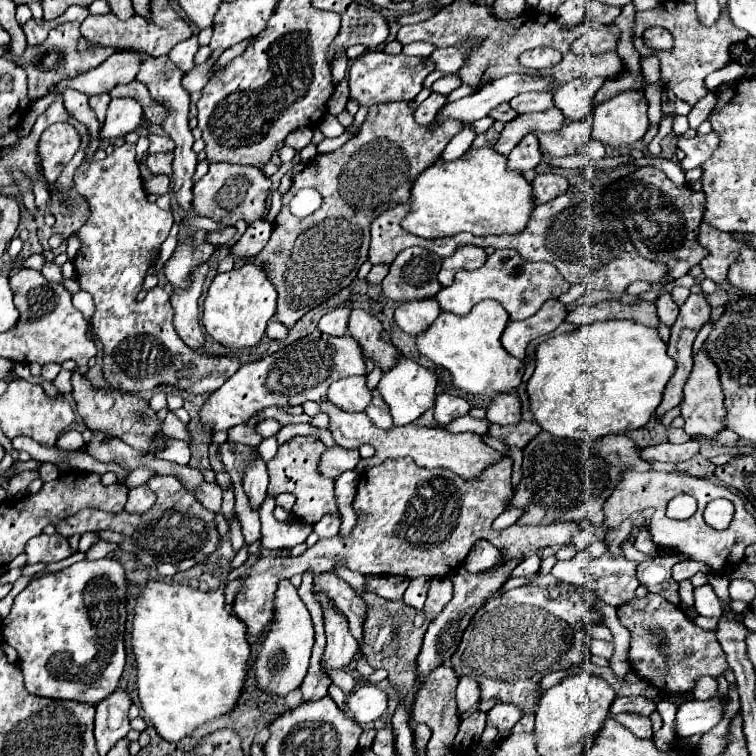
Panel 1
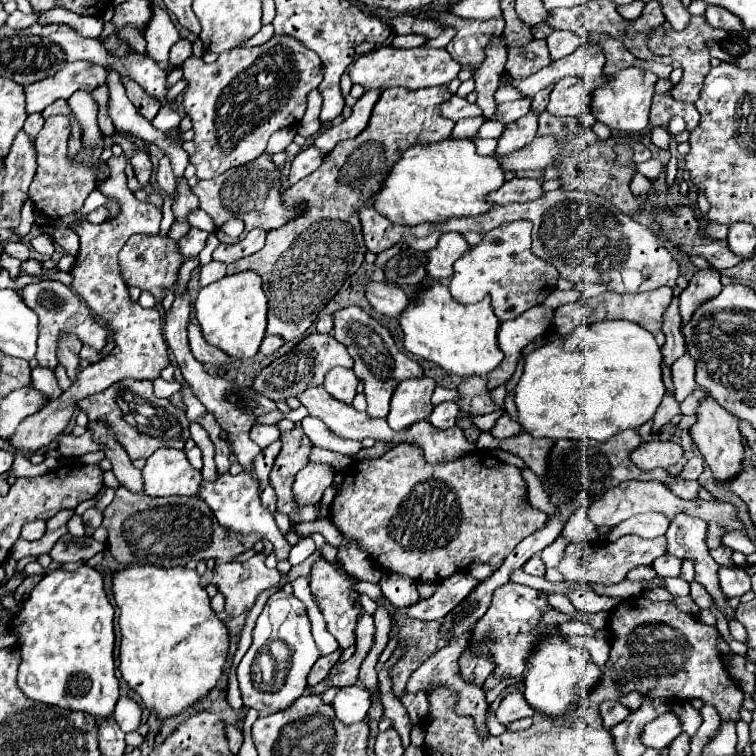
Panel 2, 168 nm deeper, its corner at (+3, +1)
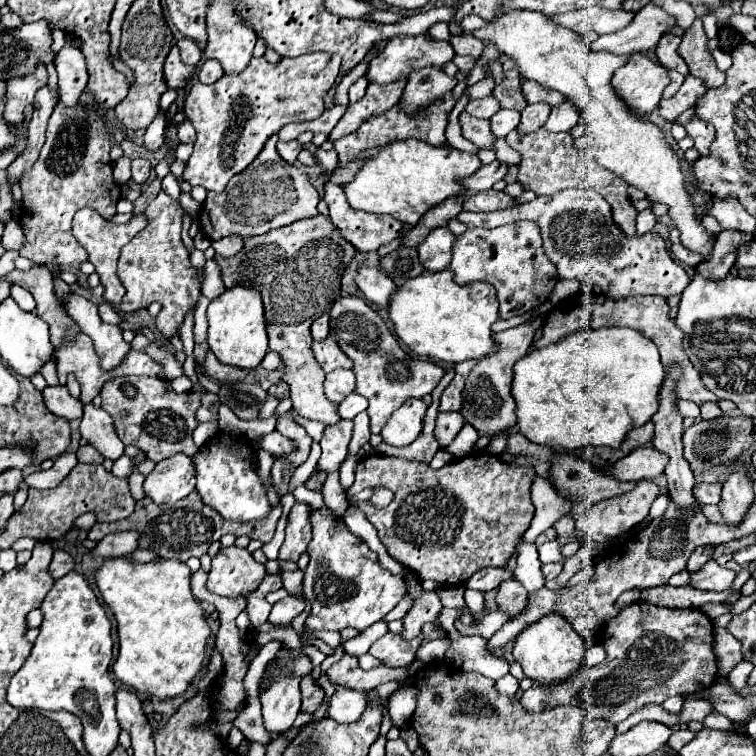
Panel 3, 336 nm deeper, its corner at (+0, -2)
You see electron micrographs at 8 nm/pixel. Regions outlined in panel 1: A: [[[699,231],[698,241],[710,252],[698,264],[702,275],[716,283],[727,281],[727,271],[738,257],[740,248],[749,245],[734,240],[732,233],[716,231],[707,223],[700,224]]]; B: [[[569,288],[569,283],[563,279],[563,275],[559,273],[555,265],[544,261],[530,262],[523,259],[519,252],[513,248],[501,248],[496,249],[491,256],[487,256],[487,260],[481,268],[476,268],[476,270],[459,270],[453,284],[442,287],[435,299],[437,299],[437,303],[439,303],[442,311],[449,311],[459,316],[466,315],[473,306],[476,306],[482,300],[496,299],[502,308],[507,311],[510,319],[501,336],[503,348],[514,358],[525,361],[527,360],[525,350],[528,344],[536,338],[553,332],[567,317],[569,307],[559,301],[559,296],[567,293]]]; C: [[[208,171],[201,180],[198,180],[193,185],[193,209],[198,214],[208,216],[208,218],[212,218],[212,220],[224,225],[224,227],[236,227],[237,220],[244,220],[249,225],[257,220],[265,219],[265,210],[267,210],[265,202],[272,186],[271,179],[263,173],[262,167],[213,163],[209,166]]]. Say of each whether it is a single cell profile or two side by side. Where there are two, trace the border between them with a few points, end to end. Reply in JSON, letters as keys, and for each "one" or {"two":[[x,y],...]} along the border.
{"A":"one","B":{"two":[[558,299],[549,298],[529,317],[510,321]]},"C":"one"}

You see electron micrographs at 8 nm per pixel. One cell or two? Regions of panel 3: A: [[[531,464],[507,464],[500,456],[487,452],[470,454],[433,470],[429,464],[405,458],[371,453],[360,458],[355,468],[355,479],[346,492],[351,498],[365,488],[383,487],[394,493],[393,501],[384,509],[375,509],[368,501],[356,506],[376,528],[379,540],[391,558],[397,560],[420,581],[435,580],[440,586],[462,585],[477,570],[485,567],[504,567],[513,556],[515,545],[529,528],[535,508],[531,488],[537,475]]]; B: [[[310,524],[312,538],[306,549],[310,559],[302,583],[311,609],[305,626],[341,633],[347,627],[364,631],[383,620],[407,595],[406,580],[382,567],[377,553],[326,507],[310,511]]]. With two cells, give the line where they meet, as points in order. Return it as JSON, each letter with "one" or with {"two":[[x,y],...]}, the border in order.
{"A":"one","B":"one"}

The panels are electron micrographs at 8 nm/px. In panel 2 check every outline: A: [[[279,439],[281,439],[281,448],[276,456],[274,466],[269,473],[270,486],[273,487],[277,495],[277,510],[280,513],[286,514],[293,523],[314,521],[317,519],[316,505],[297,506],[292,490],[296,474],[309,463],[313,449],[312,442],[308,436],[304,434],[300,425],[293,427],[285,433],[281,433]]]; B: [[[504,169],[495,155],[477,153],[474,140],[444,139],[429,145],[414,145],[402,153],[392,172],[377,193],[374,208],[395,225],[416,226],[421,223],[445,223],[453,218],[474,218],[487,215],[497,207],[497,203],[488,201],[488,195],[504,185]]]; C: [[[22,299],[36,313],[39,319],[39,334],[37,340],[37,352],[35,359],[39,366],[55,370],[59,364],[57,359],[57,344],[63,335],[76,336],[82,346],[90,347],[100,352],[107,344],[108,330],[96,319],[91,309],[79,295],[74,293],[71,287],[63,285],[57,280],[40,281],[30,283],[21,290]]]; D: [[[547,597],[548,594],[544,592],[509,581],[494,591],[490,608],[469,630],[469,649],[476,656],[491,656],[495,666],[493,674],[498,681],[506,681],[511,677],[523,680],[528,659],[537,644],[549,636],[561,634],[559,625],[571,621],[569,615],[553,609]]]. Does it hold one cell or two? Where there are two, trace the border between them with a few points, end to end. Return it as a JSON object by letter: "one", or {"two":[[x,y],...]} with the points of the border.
{"A":"one","B":"one","C":"one","D":{"two":[[552,609],[549,609],[542,616],[542,619],[547,624],[552,623],[558,626]]}}

